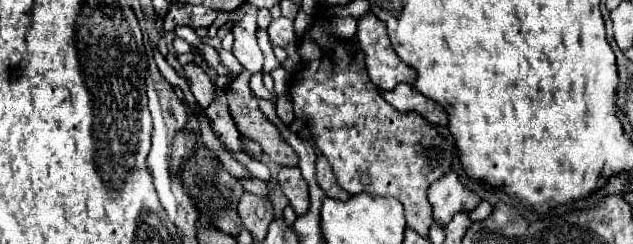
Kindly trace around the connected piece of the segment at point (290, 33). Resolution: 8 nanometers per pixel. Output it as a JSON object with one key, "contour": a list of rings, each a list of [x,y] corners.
{"contour":[[[278,18],[278,20],[274,20],[274,22],[268,26],[268,34],[270,34],[270,42],[276,44],[276,46],[282,46],[282,48],[286,48],[290,42],[296,40],[292,20],[288,20],[288,18]]]}

